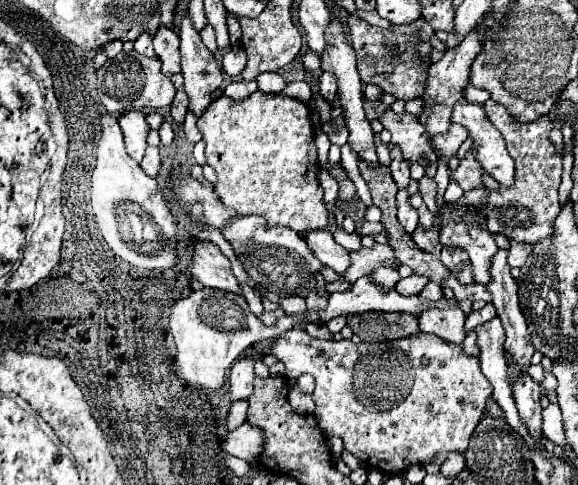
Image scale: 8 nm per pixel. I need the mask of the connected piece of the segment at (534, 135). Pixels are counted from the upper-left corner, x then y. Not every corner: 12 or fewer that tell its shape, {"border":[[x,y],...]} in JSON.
{"border":[[483,105],[515,159],[515,185],[489,191],[487,229],[553,237],[561,157],[547,115],[517,123]]}

